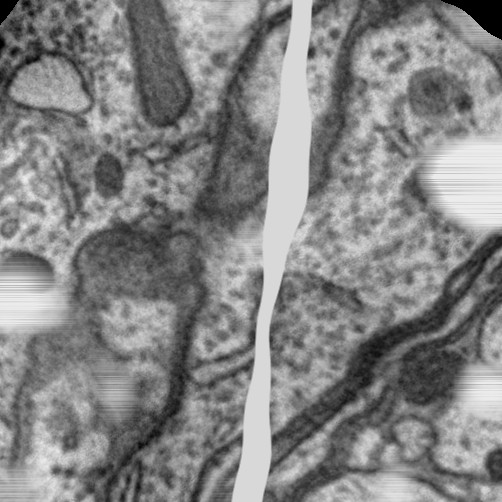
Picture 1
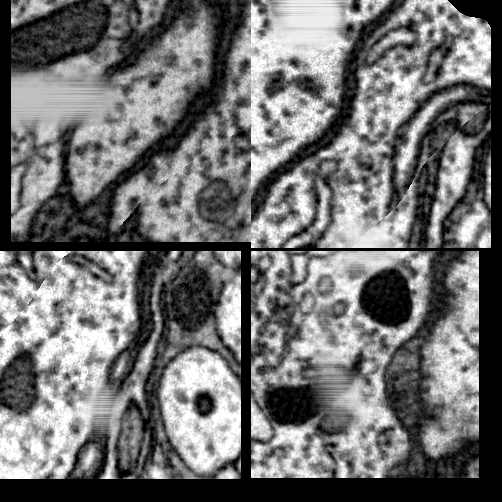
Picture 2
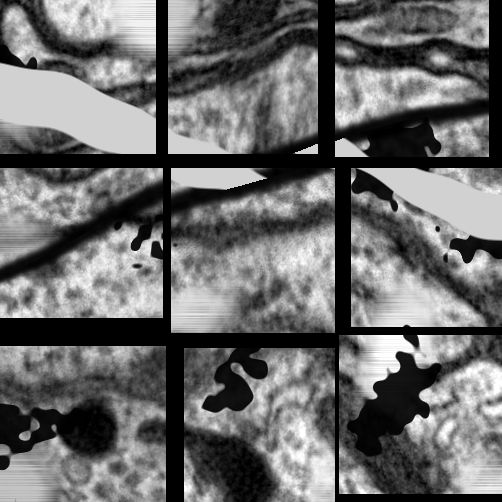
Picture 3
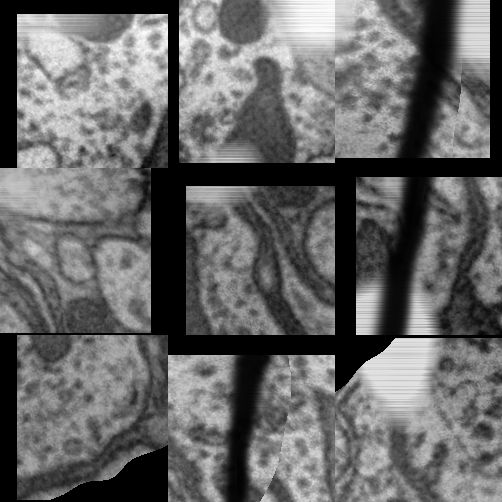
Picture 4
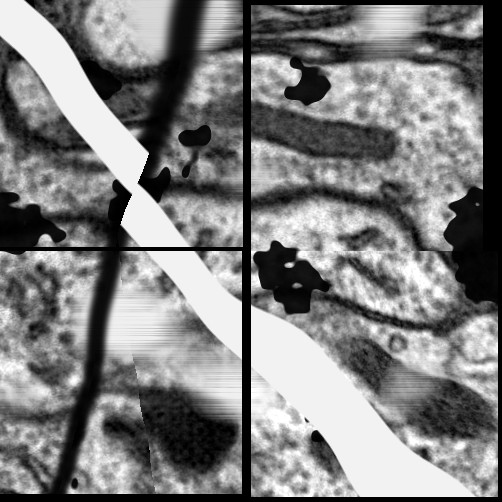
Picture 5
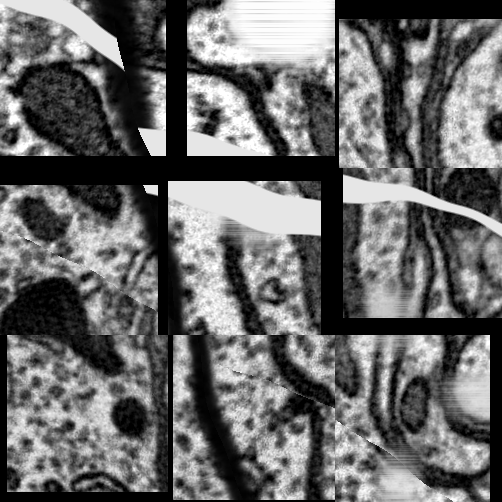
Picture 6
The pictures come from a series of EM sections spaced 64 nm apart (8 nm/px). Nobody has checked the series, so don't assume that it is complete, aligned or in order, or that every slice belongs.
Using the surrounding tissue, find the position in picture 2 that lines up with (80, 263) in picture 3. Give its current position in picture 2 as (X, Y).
(266, 113)

